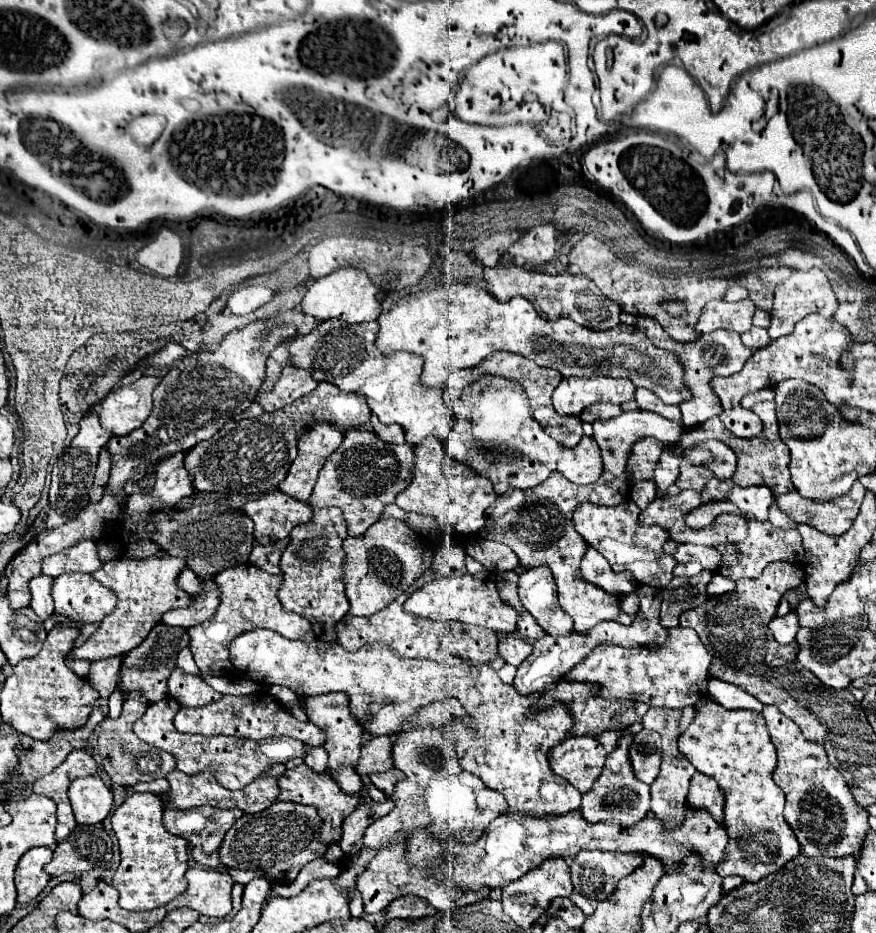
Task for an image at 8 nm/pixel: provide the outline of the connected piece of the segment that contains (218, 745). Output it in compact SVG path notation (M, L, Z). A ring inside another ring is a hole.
M170 696L160 702L150 704L148 710L138 718L138 722L134 722L134 734L142 738L146 744L152 744L160 750L170 752L176 758L176 770L184 774L194 776L212 768L218 784L222 784L228 790L240 790L272 764L286 764L286 760L306 754L304 744L294 738L264 738L256 742L256 740L244 740L244 738L234 738L234 736L208 738L202 734L182 734L172 724L178 712L178 706L180 704Z

